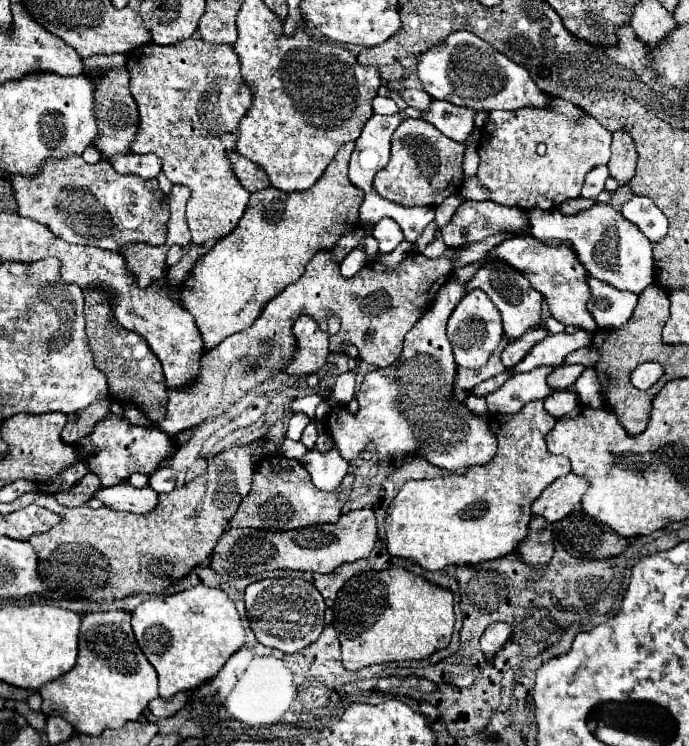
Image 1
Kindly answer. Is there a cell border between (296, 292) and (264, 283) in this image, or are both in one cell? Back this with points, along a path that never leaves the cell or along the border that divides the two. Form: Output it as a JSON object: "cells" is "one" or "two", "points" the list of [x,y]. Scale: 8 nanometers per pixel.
{"cells":"two","points":[[254,322],[271,299],[274,299],[281,291],[284,291],[291,283],[295,283],[301,277],[305,272],[305,267],[314,257]]}

